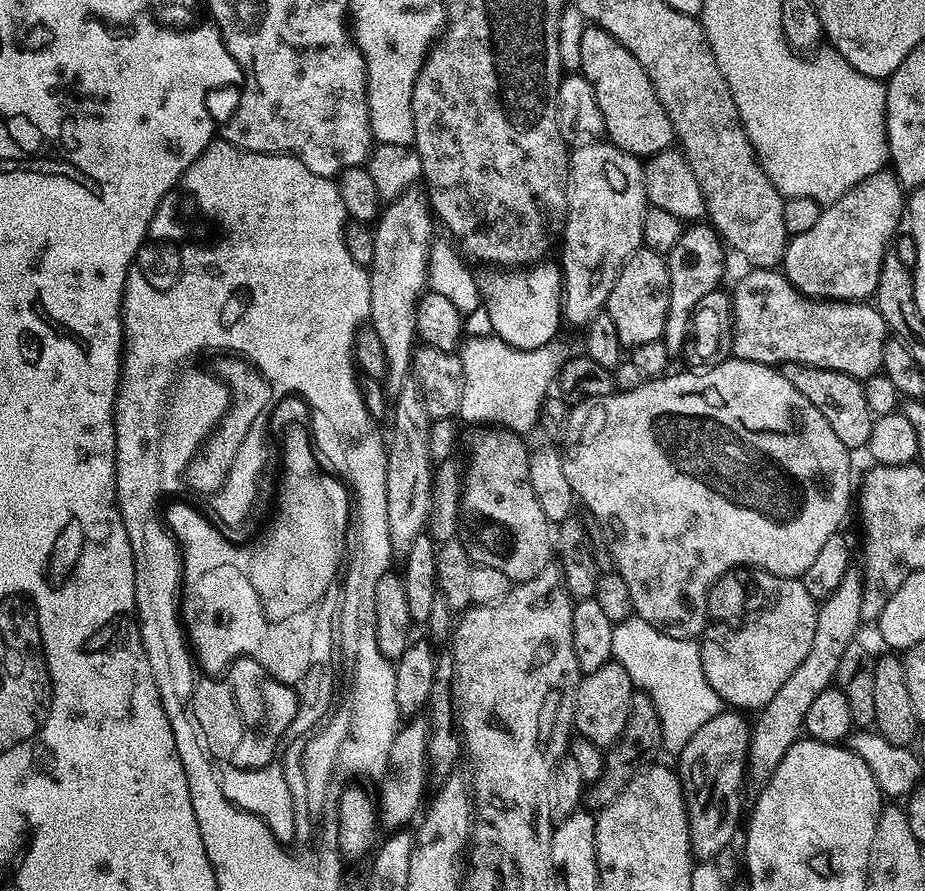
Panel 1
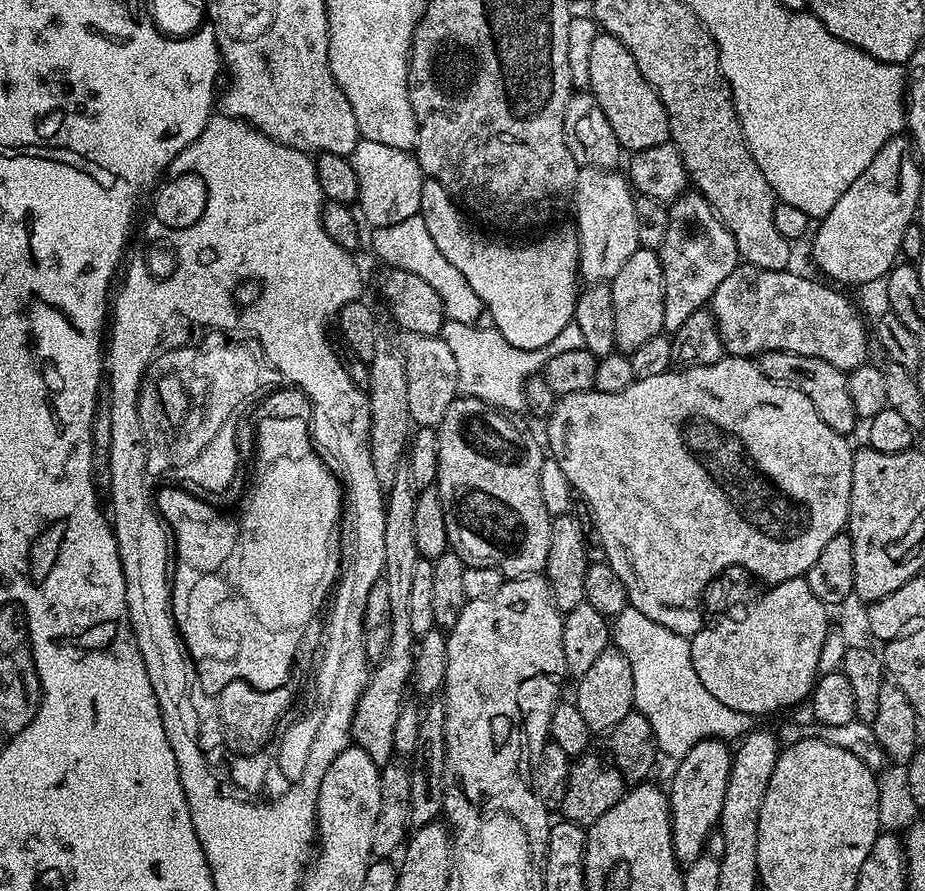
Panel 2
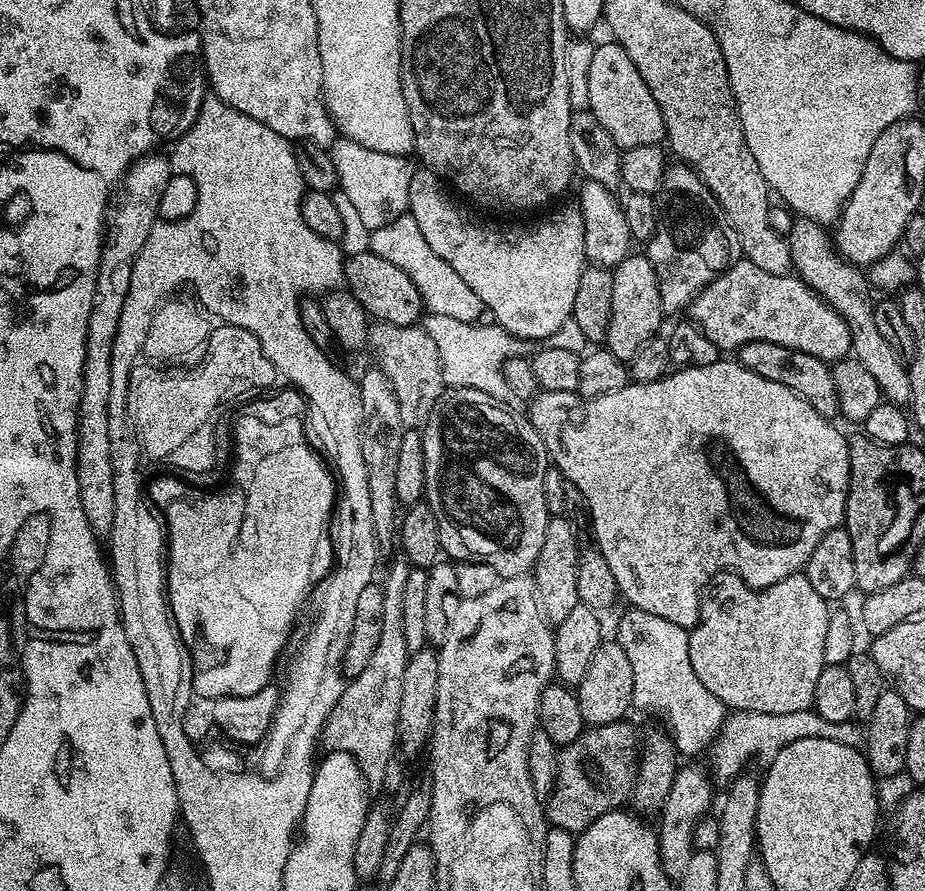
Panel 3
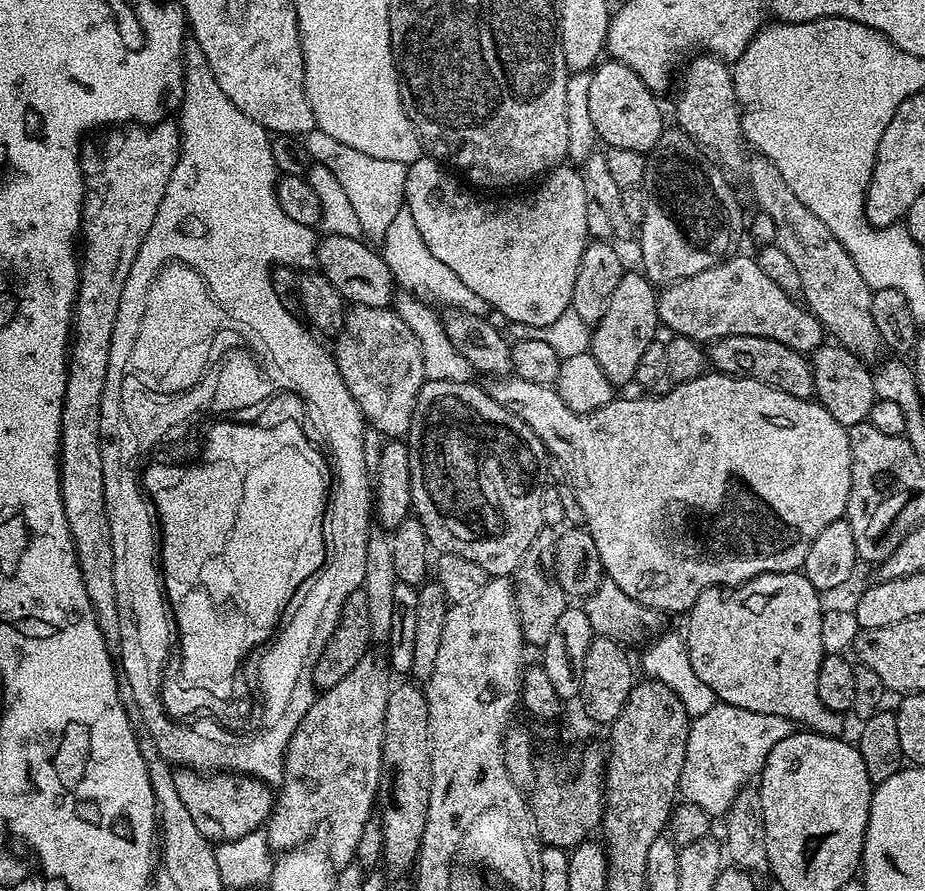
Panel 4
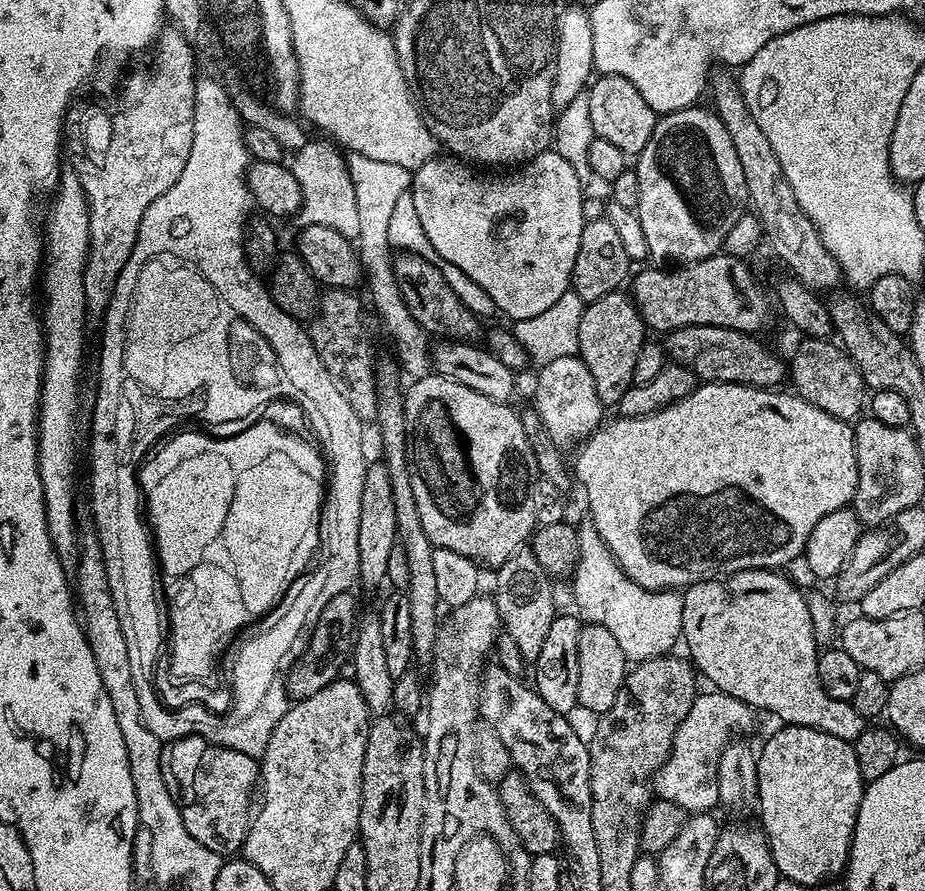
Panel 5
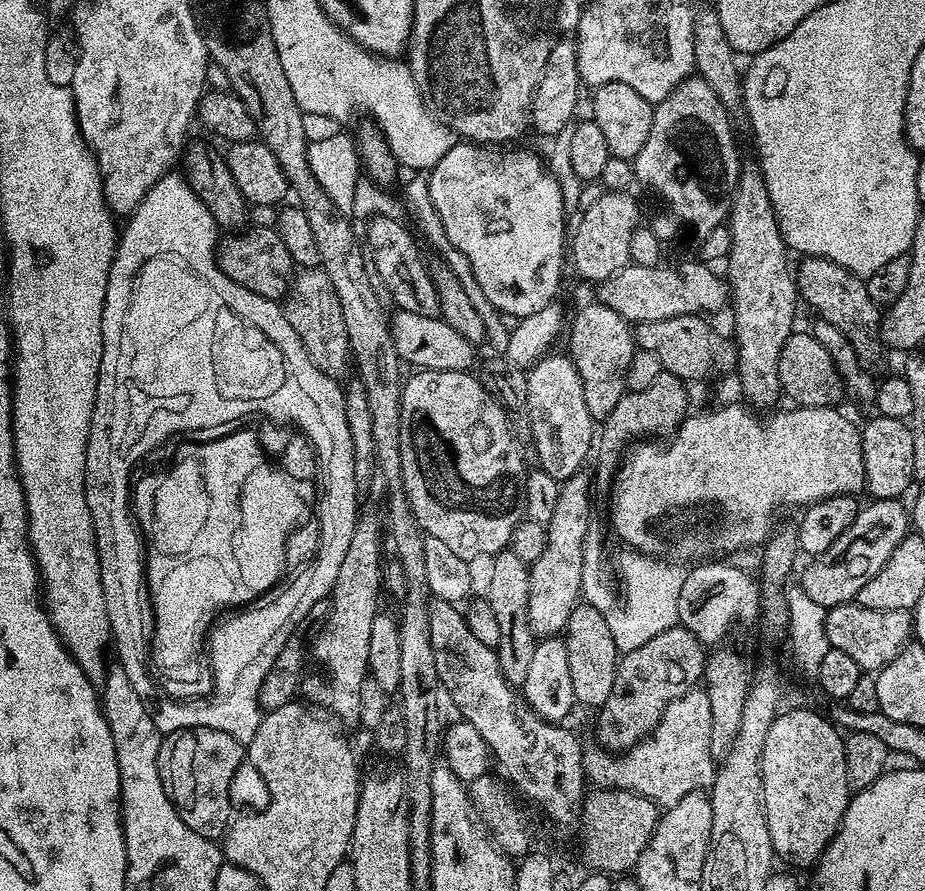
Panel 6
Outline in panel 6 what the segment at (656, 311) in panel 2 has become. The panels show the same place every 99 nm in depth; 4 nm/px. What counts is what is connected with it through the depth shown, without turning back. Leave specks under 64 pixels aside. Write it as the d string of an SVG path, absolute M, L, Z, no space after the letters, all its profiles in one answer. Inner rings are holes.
M593 302L593 304L584 304L576 312L576 317L571 317L570 323L566 328L566 340L568 336L567 355L572 357L574 366L578 370L578 378L582 378L582 394L586 397L586 410L590 410L593 421L603 422L618 406L618 398L622 398L626 391L626 374L632 361L632 355L637 352L634 339L634 328L629 321L618 314L618 310L610 310L610 306Z

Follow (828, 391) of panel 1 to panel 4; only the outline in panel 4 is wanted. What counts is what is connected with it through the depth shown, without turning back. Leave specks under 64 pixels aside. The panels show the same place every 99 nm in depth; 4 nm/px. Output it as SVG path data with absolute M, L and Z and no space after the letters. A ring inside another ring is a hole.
M734 334L726 338L718 338L707 345L706 351L711 367L723 372L725 376L744 376L747 380L757 380L771 388L782 390L794 398L813 399L816 390L816 379L812 373L811 359L798 350L790 350L790 346L782 346L782 342L774 342L774 338L758 338L754 334Z

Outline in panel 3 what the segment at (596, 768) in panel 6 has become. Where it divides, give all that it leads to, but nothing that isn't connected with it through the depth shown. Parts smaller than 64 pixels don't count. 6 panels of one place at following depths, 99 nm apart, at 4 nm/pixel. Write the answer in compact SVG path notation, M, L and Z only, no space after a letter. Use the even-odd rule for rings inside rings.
M812 708L794 710L794 714L762 714L761 712L733 711L725 719L724 727L717 733L710 745L712 752L711 775L723 782L731 782L745 771L744 768L755 758L761 766L767 766L778 758L778 750L790 746L790 742L802 742L802 738L830 738L830 742L842 742L842 746L857 747L862 740L862 732L855 728L852 720L846 722L826 722Z

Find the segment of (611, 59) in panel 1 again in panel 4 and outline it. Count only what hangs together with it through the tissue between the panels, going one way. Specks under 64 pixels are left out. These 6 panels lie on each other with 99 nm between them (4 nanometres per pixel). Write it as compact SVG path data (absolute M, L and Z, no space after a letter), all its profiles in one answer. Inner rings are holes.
M611 58L597 63L591 69L590 78L590 119L601 141L608 148L621 148L635 152L649 153L658 142L666 127L664 116L660 113L657 93L638 78L630 66Z

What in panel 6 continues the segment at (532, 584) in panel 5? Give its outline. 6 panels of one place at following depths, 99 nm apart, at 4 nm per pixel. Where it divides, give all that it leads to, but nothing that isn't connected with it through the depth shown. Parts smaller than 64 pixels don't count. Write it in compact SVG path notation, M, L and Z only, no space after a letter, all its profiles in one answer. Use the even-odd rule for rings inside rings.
M510 550L497 552L491 557L492 569L488 572L488 592L486 598L494 610L496 621L502 633L502 642L495 648L506 682L513 686L523 686L526 674L534 659L537 637L530 630L528 607L530 606L530 566Z

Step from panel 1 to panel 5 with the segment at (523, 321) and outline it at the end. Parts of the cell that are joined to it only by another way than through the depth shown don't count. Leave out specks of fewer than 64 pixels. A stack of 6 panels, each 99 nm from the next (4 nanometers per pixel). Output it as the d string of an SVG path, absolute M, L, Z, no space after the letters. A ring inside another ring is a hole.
M555 150L538 154L533 160L528 160L515 170L505 171L508 172L505 176L479 176L475 171L479 172L459 158L453 158L448 154L437 154L426 161L421 168L412 172L410 191L414 198L414 210L418 210L418 218L422 221L422 230L426 230L426 238L430 238L430 246L434 246L434 250L438 250L438 254L447 258L451 264L461 268L474 282L478 282L478 286L482 286L482 290L490 294L490 298L501 313L505 312L506 315L512 316L513 321L534 318L534 314L542 314L542 310L554 306L554 302L558 302L558 298L562 298L562 294L569 291L574 258L578 258L578 242L582 242L582 230L586 223L584 219L586 191L584 192L583 186L580 185L583 184L582 178L574 174L574 166L570 166L570 162L566 162L566 158L562 158L562 154L558 154Z

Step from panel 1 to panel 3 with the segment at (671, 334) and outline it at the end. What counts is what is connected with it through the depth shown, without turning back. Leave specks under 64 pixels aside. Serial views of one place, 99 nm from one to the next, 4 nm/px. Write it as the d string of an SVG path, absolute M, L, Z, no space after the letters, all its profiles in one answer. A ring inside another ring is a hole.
M683 163L665 167L658 193L656 229L646 242L648 261L658 274L658 294L666 314L689 307L704 288L742 259L738 234L726 218L718 198L695 168Z

